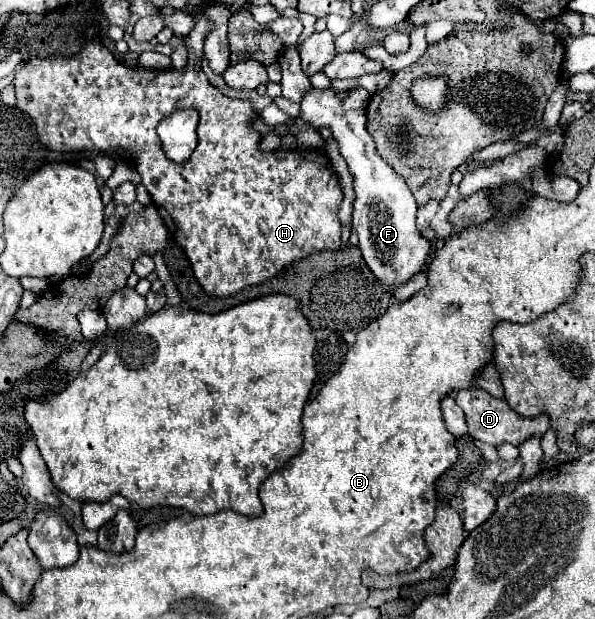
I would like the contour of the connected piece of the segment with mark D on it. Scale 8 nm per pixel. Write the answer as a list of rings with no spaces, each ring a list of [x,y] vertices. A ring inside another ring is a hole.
[[[479,387],[457,391],[455,401],[465,413],[465,419],[467,419],[467,425],[469,425],[469,435],[473,439],[489,443],[493,447],[499,447],[503,443],[511,443],[511,445],[519,447],[521,443],[525,443],[533,435],[543,437],[547,433],[547,429],[549,429],[549,417],[547,415],[539,415],[535,419],[519,417],[519,415],[515,415],[513,409],[509,409],[505,399],[495,399],[495,397],[491,397],[487,391],[479,389]]]

